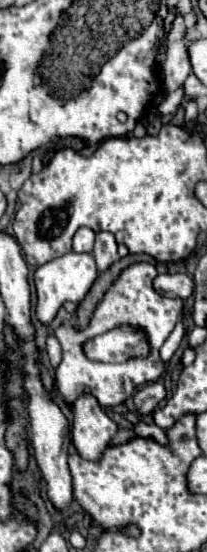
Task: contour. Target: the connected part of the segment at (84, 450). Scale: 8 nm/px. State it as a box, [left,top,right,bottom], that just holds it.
[71,396,117,460]

